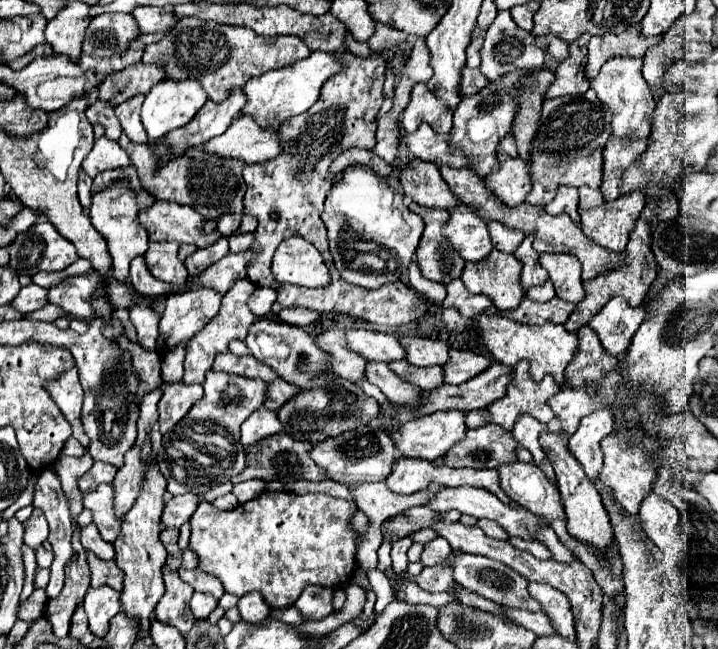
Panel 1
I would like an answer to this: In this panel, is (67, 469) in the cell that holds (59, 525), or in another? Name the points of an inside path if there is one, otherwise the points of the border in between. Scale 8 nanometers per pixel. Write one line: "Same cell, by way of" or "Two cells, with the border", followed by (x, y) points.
Two cells, with the border (54, 468), (55, 471), (58, 473), (58, 478), (60, 478), (62, 490), (63, 493), (66, 495), (67, 501), (69, 502), (69, 509), (74, 520)

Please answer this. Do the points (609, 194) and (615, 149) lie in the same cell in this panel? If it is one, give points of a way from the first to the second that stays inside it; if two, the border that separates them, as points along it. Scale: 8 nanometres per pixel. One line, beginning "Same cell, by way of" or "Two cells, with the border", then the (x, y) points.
Same cell, by way of (608, 172)

